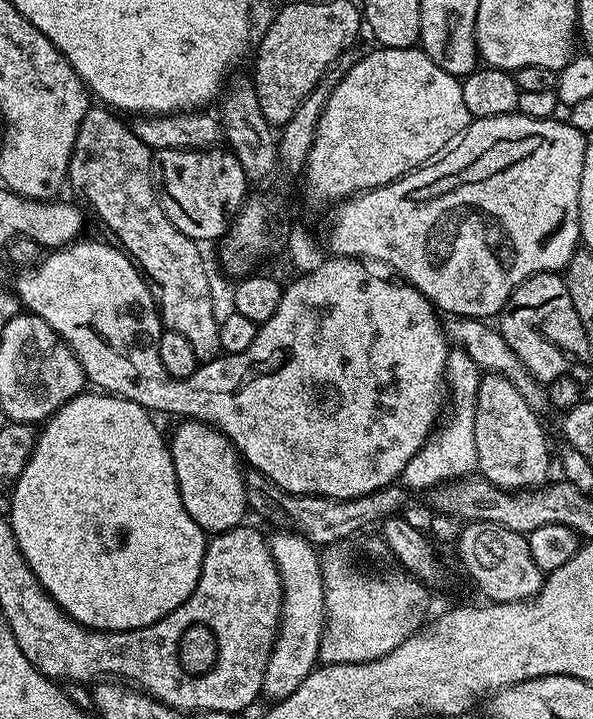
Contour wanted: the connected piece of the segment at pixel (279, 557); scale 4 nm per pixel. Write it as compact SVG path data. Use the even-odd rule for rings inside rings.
M276 530L268 540L268 548L280 575L280 626L266 662L263 695L275 702L294 694L317 667L324 630L324 587L320 573L321 553L305 536L291 530Z

